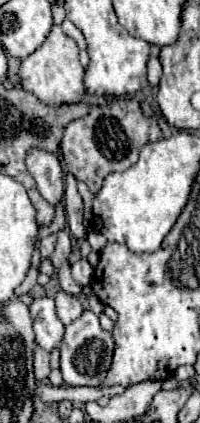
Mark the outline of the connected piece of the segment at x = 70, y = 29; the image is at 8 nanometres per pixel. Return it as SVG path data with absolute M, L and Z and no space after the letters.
M65 20L61 27L66 35L72 37L77 42L80 49L85 50L87 48L85 38L81 31L70 20Z

